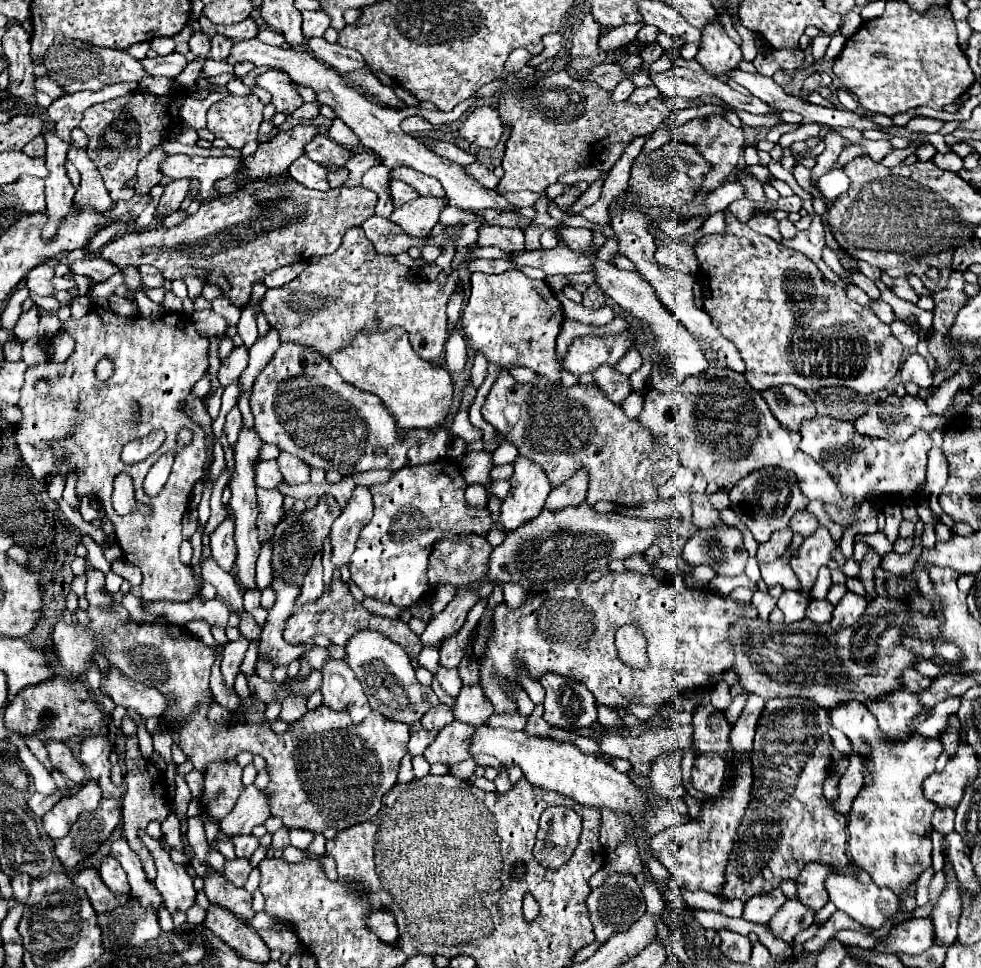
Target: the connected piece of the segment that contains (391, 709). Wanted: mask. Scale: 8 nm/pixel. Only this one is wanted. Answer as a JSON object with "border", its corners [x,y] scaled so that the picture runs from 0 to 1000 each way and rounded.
{"border":[[[371,651],[371,653],[363,655],[353,665],[353,674],[355,674],[353,684],[361,692],[363,700],[367,702],[371,717],[375,719],[377,731],[387,736],[396,744],[420,748],[420,746],[426,746],[438,731],[442,731],[446,727],[446,719],[442,717],[442,713],[438,709],[430,709],[424,702],[422,690],[418,686],[416,676],[412,674],[412,669],[408,669],[406,665],[400,665],[387,653]]]}

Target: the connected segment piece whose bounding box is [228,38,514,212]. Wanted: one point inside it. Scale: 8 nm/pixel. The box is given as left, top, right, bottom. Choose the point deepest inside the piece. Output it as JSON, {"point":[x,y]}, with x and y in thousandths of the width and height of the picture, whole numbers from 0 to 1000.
{"point":[386,133]}

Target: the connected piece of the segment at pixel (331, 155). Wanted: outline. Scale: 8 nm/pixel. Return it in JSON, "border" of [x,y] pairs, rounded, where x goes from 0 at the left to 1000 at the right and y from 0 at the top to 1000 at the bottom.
{"border":[[[328,138],[320,140],[320,145],[314,147],[314,151],[310,151],[310,159],[320,165],[320,167],[338,167],[338,169],[345,169],[345,171],[351,171],[353,165],[359,161],[357,155]]]}

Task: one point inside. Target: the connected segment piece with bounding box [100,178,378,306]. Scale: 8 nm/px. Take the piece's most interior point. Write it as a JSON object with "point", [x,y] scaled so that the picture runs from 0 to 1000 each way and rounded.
{"point":[238,249]}

